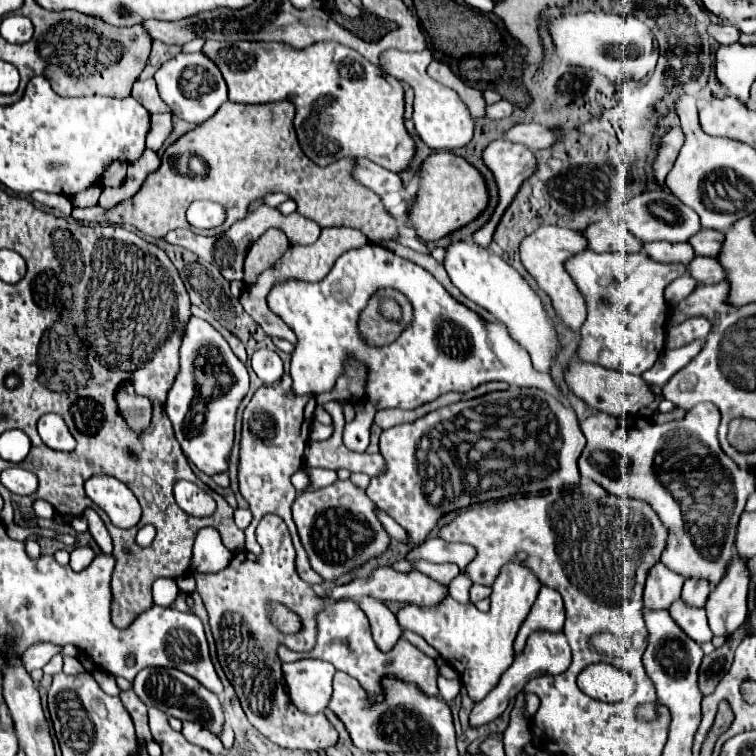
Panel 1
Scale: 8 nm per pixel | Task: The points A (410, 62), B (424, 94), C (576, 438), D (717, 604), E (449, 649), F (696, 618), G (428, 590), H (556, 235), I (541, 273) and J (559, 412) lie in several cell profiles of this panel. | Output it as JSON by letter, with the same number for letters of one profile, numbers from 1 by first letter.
{"A":1,"B":1,"C":2,"D":3,"E":4,"F":5,"G":6,"H":7,"I":7,"J":2}

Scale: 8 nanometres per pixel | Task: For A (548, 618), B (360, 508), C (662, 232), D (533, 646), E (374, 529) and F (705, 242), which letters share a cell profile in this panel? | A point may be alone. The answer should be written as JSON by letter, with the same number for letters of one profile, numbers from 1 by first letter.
{"A":1,"B":2,"C":3,"D":4,"E":2,"F":5}

